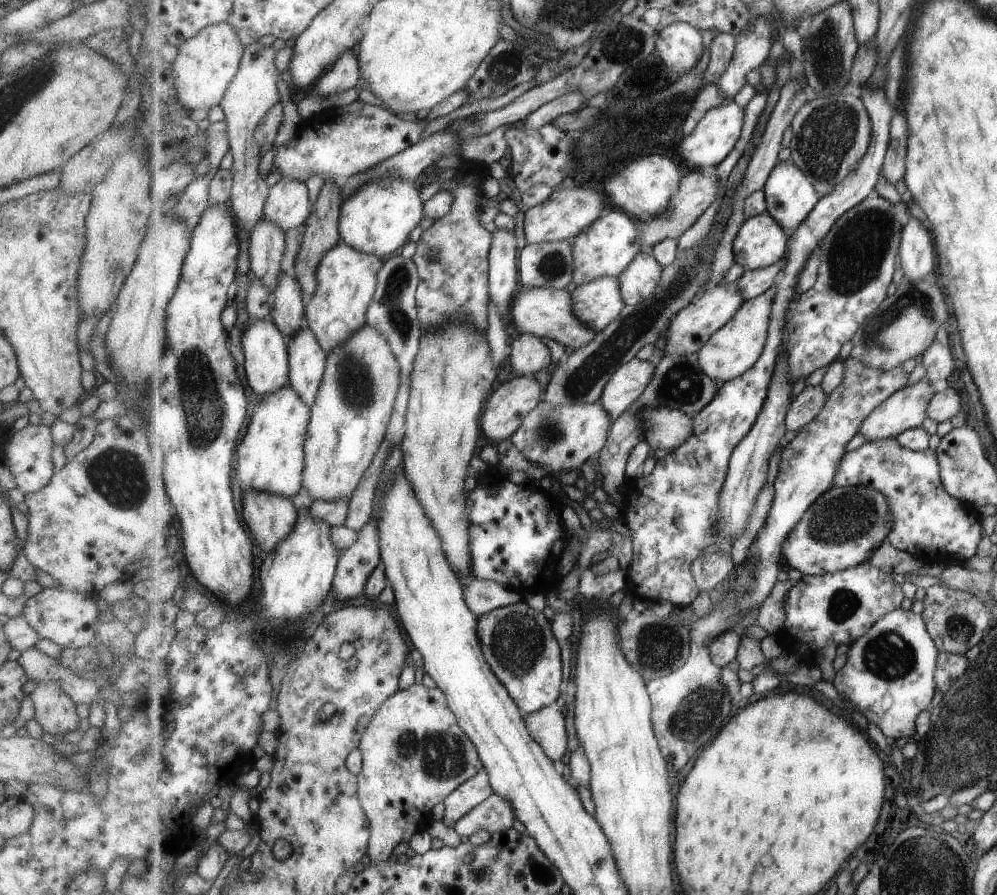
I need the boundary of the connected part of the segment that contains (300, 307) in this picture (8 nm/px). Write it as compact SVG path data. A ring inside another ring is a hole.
M281 273L276 291L271 319L291 339L299 330L310 326L306 316L307 299L297 276L291 273Z

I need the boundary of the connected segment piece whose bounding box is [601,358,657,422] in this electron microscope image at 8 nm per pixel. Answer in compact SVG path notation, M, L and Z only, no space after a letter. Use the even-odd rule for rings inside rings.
M634 358L618 368L602 394L602 404L615 422L630 409L656 376L657 363Z

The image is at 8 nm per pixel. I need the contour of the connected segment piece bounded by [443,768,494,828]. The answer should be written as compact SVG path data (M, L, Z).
M484 768L446 798L446 815L443 823L453 828L466 814L485 802L493 793L494 786L491 786L490 774Z

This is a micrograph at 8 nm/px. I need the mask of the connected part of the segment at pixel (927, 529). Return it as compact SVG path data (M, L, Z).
M889 437L865 442L849 451L834 480L837 487L865 485L887 496L895 516L887 538L899 550L927 563L945 561L951 556L968 559L974 556L981 540L981 526L955 526L955 508L959 508L961 501L947 492L941 469L936 450L913 450L904 447L898 437Z

